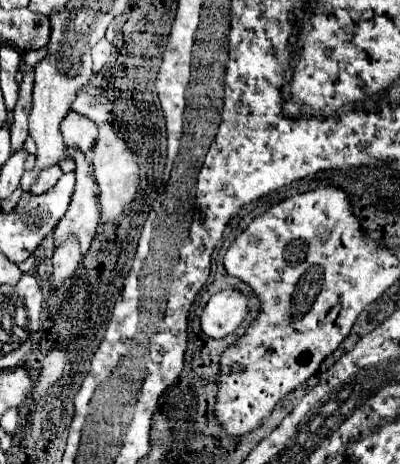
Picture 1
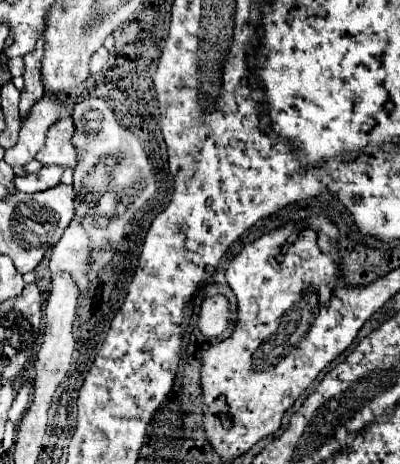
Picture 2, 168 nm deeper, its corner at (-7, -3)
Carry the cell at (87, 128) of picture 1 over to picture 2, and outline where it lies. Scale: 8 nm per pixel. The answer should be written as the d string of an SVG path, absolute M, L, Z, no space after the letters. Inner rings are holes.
M71 116L59 118L59 122L55 122L47 130L45 146L43 146L43 150L39 150L35 160L39 160L41 164L59 164L59 166L75 168L77 154L75 154L75 148L71 144L73 130L75 128L73 128Z

